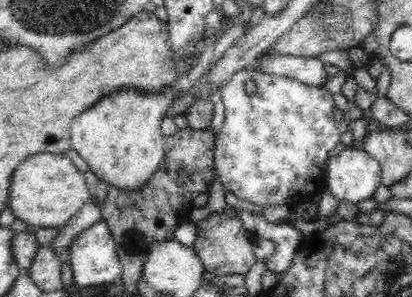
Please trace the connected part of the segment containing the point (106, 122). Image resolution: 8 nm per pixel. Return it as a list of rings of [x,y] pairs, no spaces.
[[[120,88],[104,98],[100,98],[92,108],[82,112],[72,120],[69,131],[71,148],[74,149],[87,163],[89,170],[108,185],[122,190],[138,190],[144,186],[152,174],[158,170],[160,162],[164,160],[165,135],[160,130],[162,120],[167,116],[171,107],[172,96],[141,92],[135,88]]]

